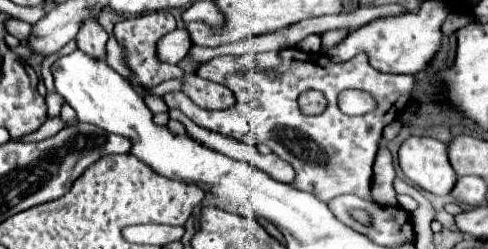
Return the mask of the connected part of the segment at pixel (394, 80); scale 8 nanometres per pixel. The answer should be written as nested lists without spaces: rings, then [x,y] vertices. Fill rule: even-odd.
[[[298,48],[257,54],[255,68],[246,72],[232,70],[232,64],[236,64],[236,58],[220,56],[220,58],[212,58],[210,62],[200,65],[197,70],[197,75],[199,74],[201,78],[218,82],[218,84],[226,84],[234,92],[236,104],[232,108],[216,110],[216,112],[204,110],[194,104],[184,92],[168,92],[162,96],[162,100],[166,102],[166,106],[178,108],[180,112],[184,112],[192,122],[196,122],[202,128],[208,128],[212,132],[230,136],[230,138],[246,142],[246,144],[266,144],[272,150],[272,154],[290,162],[290,166],[296,170],[294,186],[300,190],[310,190],[322,202],[330,202],[334,196],[346,194],[346,192],[352,192],[364,200],[372,200],[370,178],[372,178],[372,164],[378,154],[378,144],[382,140],[382,130],[384,130],[384,126],[394,122],[402,114],[406,104],[410,104],[418,96],[420,86],[414,76],[382,74],[370,66],[364,54],[348,60],[348,62],[334,62],[326,54],[320,54],[320,52],[308,54]],[[304,90],[320,90],[326,96],[328,108],[324,114],[320,114],[320,116],[302,116],[300,114],[296,100],[298,100],[298,94]],[[342,90],[366,90],[376,100],[376,110],[370,114],[364,114],[364,116],[348,116],[348,114],[340,112],[338,94]]]

